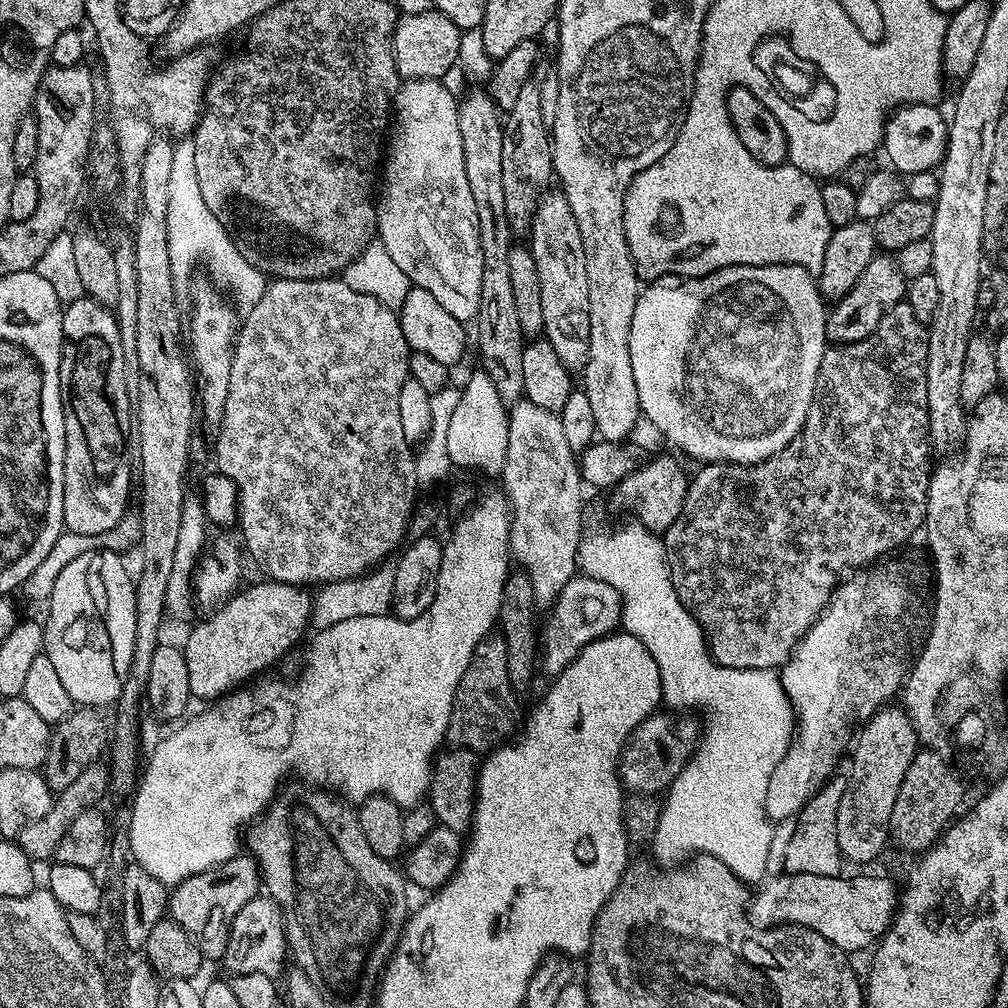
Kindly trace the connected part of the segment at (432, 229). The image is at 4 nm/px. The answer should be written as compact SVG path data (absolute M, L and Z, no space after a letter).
M409 80L405 81L396 91L393 99L393 115L392 115L392 127L386 142L384 151L384 161L382 164L382 177L380 180L380 189L378 192L376 203L376 227L379 243L386 246L387 253L390 254L390 258L393 259L394 264L398 266L398 270L406 274L408 281L411 285L422 290L427 290L429 294L434 294L434 299L445 308L449 314L454 314L454 318L458 318L462 322L472 322L476 319L476 311L480 308L480 295L482 294L482 246L480 245L480 239L478 238L478 210L474 206L474 198L470 195L470 185L466 183L466 162L464 161L464 155L462 154L462 134L458 130L458 110L460 109L457 97L452 97L450 89L444 85L444 82L440 80Z

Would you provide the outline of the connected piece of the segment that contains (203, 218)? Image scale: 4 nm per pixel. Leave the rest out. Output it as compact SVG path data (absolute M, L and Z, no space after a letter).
M191 142L177 143L172 153L174 163L170 165L170 198L166 214L166 230L173 273L177 277L184 276L199 260L202 260L208 267L209 274L213 276L211 279L221 289L230 293L237 309L252 308L268 288L269 277L254 266L250 266L250 262L246 262L246 258L238 254L234 242L218 222L218 218L210 214L210 206L202 202L202 190L198 190L198 174L194 174L194 146Z

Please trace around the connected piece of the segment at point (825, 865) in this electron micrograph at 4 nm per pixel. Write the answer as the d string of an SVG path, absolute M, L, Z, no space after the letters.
M836 774L827 784L812 796L810 802L800 810L793 827L791 838L783 856L784 867L794 873L818 874L819 876L837 876L844 866L844 859L838 846L837 816L839 803L845 793L848 779Z

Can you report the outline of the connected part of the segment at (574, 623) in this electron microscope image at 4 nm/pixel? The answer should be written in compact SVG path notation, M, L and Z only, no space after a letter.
M576 574L551 604L548 621L542 626L542 643L538 648L538 664L555 678L566 670L568 663L590 642L600 640L621 627L620 595L614 586Z

